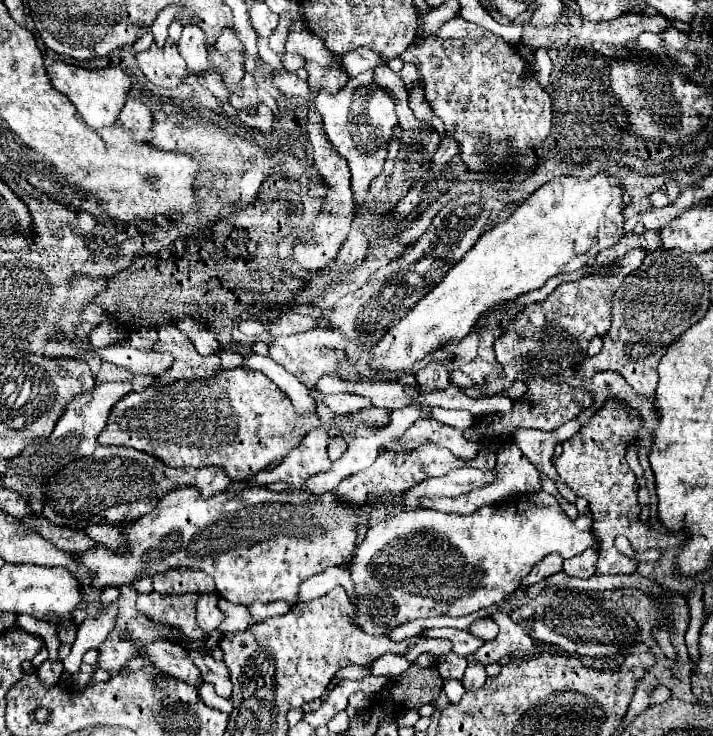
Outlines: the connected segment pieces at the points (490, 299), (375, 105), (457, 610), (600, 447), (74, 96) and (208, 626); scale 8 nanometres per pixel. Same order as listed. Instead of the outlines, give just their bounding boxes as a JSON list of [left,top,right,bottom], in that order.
[[370,172,624,374],[262,64,398,208],[350,492,594,636],[554,400,682,574],[46,62,132,128],[196,594,224,632]]

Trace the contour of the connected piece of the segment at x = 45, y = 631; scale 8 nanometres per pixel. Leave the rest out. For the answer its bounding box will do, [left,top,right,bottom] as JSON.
[16,614,60,658]

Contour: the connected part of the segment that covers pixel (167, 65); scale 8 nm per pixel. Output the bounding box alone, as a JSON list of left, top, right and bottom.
[136,40,188,88]

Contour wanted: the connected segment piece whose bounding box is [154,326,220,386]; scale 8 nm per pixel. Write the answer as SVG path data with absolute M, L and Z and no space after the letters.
M162 326L158 328L158 340L156 340L158 352L170 352L174 356L174 366L160 374L156 380L158 386L180 380L180 378L192 378L192 376L212 376L216 372L216 366L220 364L218 356L200 356L194 350L194 344L186 340L174 326Z

